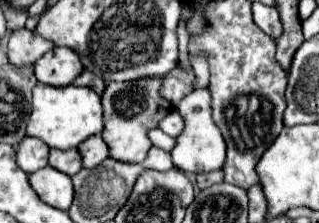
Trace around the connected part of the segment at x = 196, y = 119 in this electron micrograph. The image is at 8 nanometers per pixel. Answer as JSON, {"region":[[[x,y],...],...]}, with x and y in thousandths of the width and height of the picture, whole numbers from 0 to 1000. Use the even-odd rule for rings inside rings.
{"region":[[[652,399],[602,408],[589,435],[577,435],[558,471],[558,507],[577,525],[583,570],[577,596],[552,623],[552,659],[539,668],[539,722],[545,749],[583,776],[639,776],[639,767],[677,767],[702,749],[708,722],[708,650],[696,623],[696,596],[677,578],[677,552],[665,543],[665,489],[652,453]]]}

